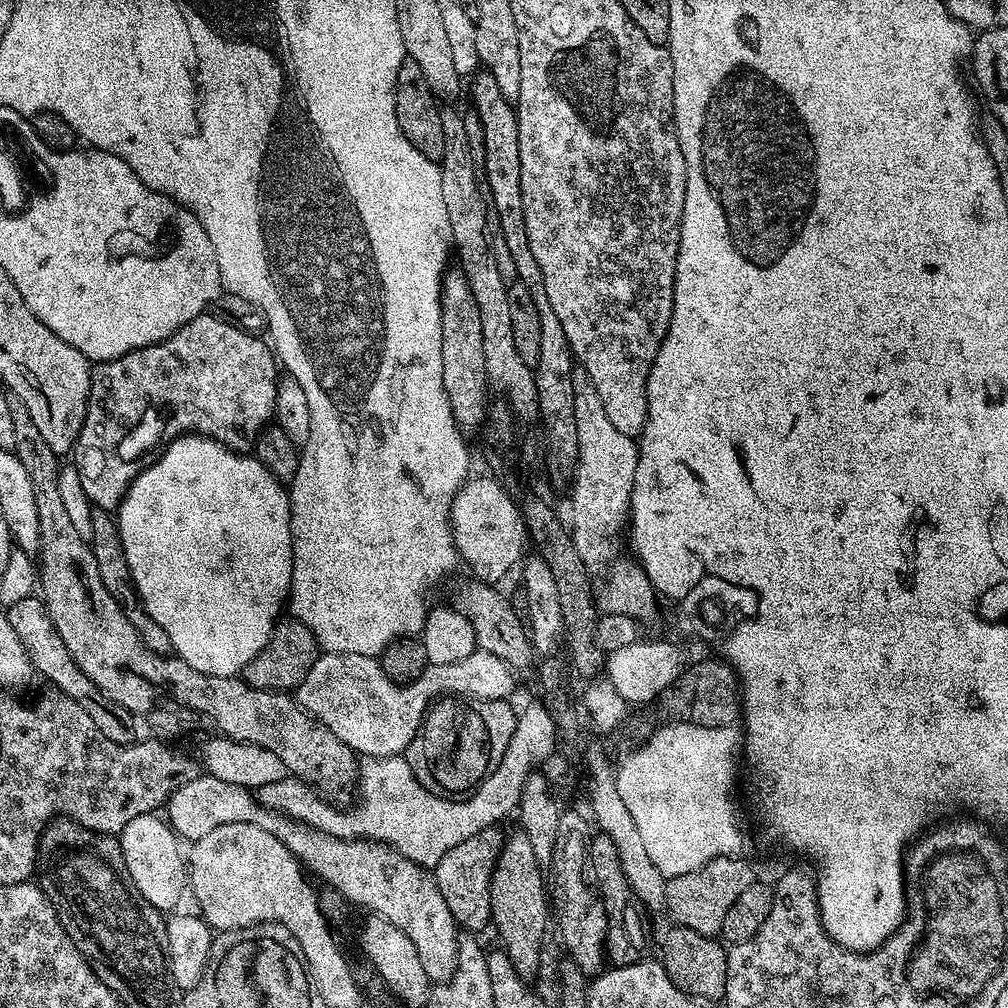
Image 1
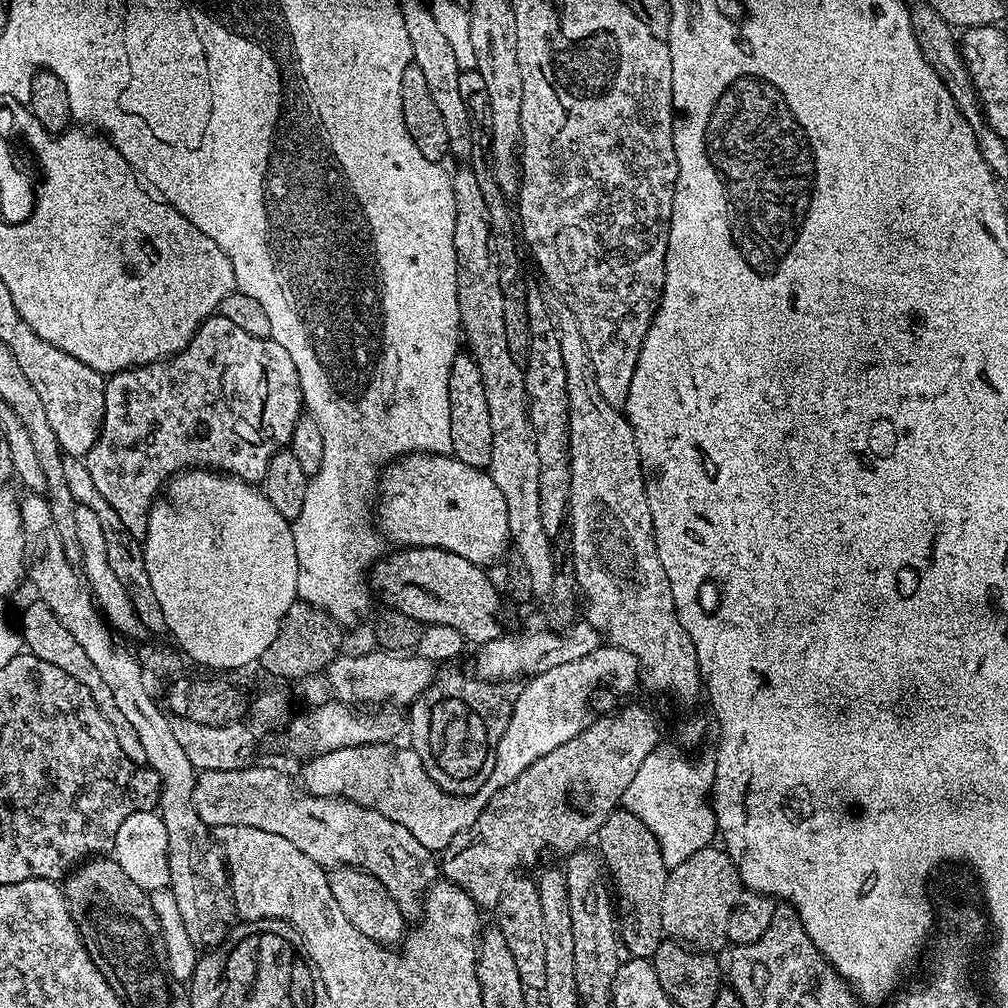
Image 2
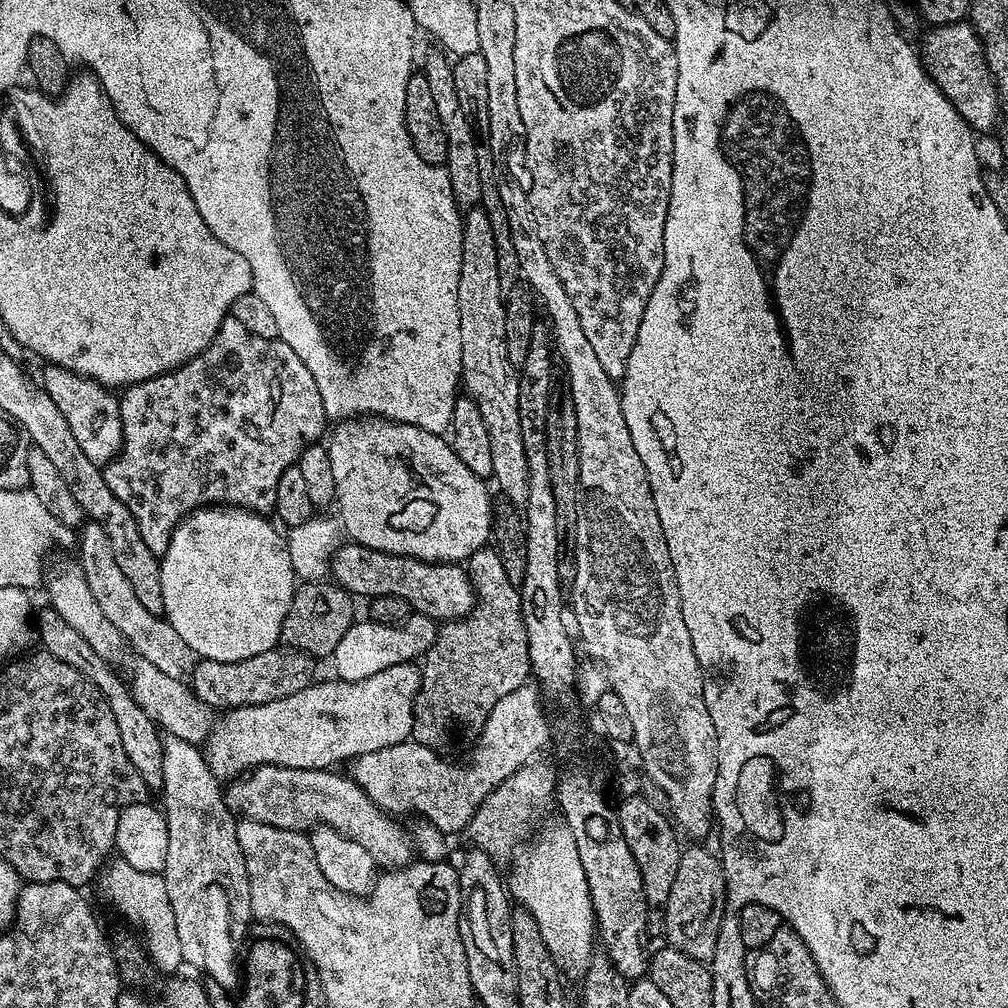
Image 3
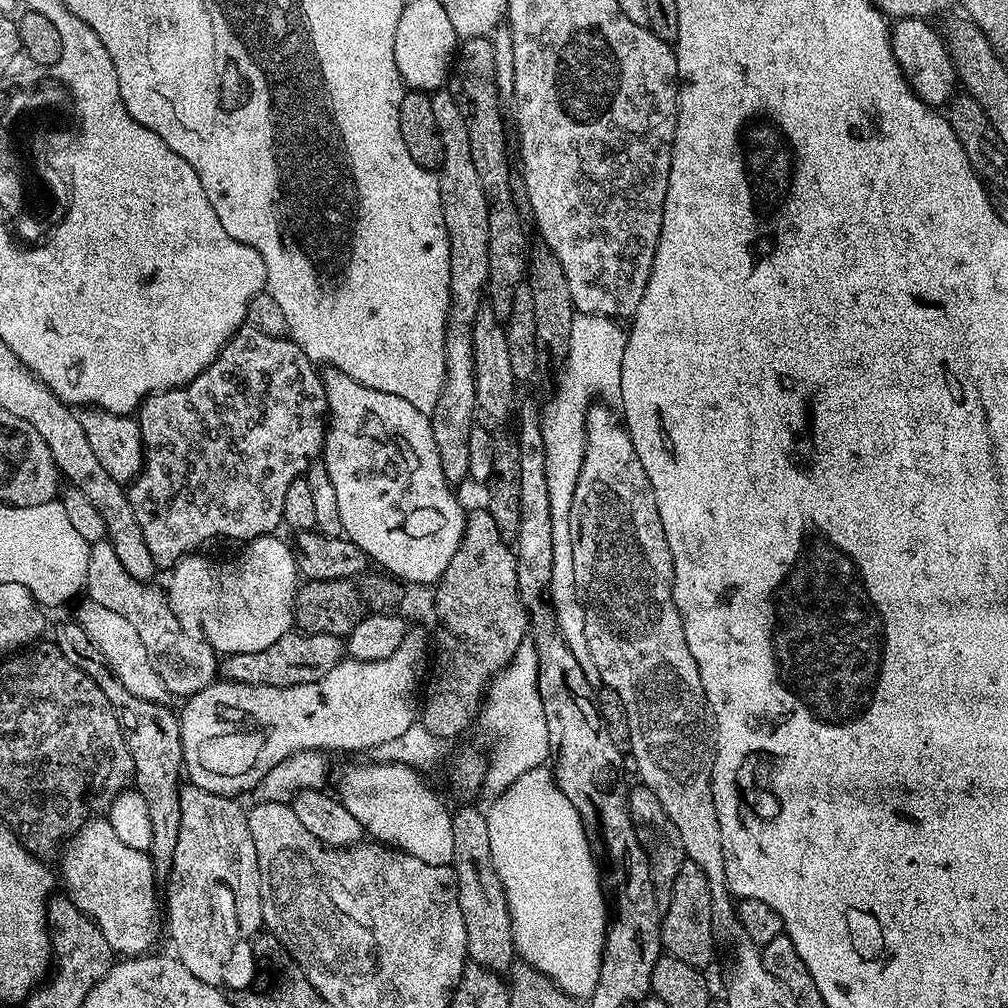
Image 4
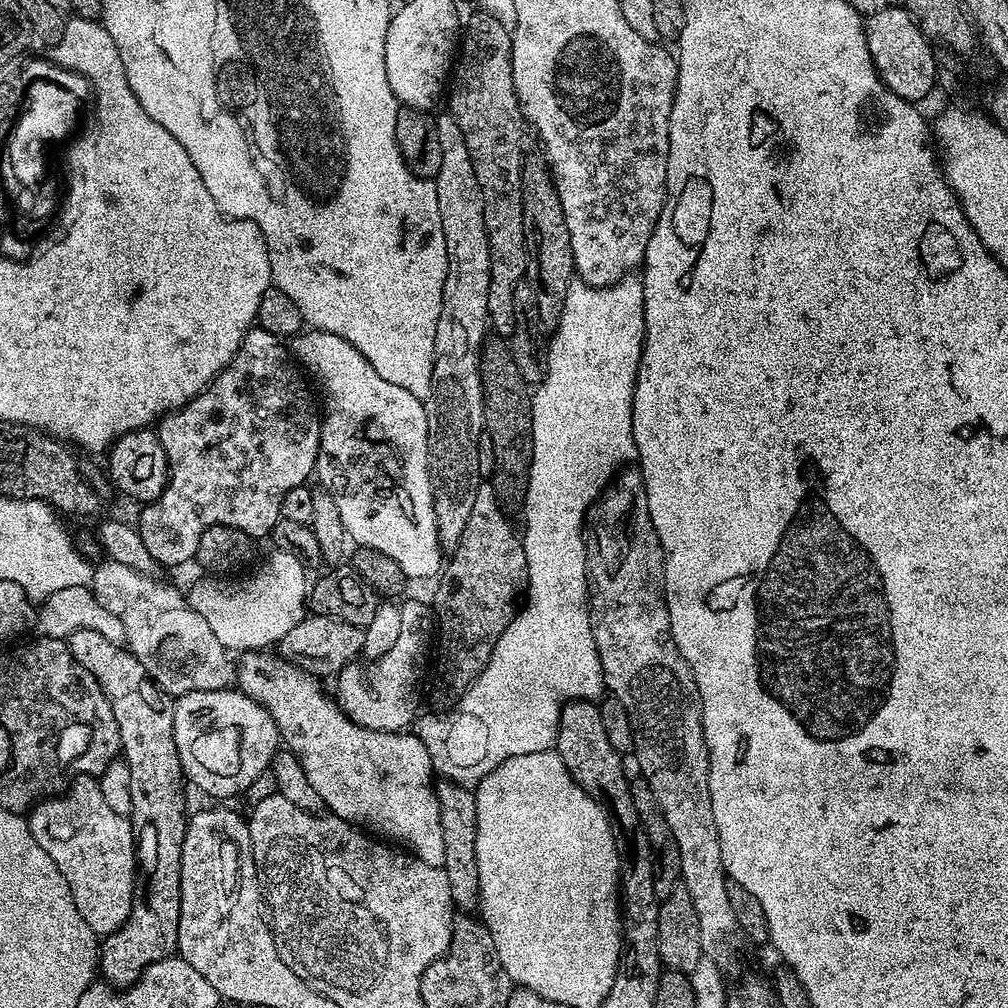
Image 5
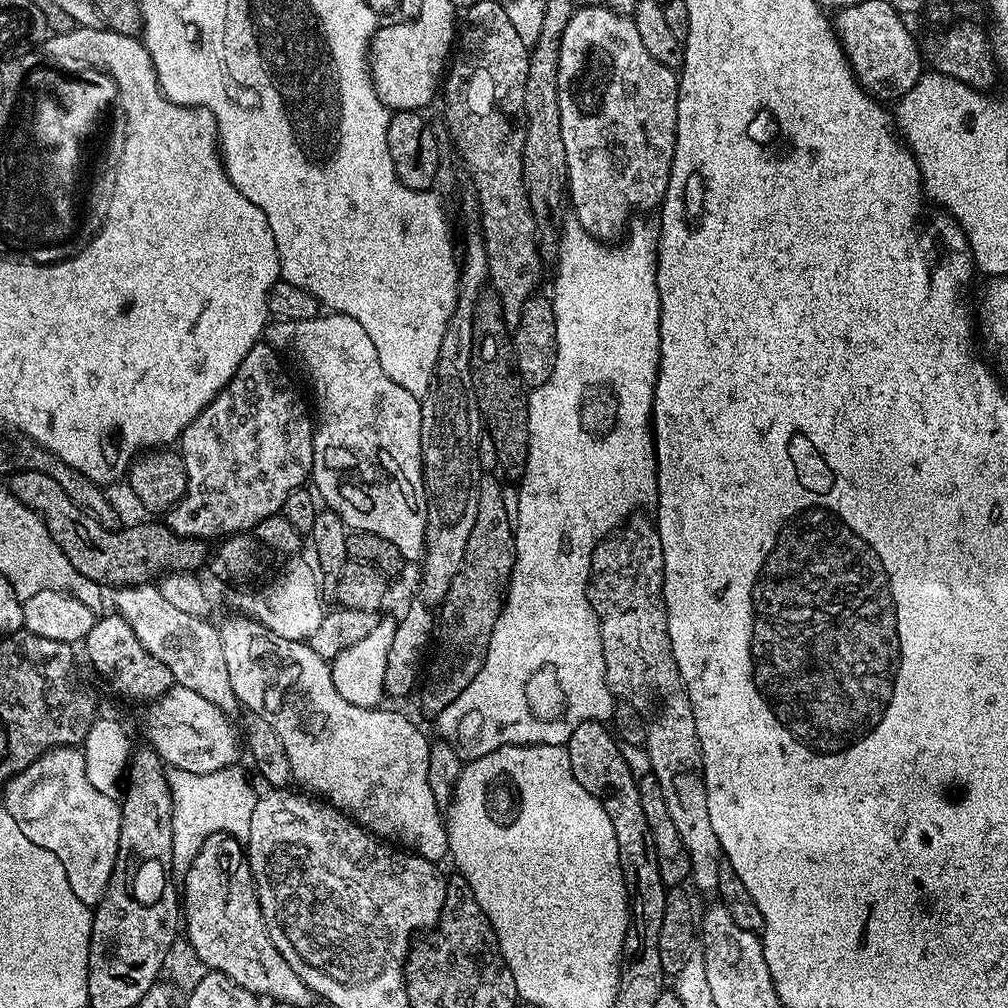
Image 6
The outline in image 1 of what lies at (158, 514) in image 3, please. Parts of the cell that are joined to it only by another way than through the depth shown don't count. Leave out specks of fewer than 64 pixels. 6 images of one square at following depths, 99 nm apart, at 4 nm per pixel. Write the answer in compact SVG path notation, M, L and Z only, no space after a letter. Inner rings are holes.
M208 315L194 317L162 342L122 354L113 360L101 360L93 367L86 418L74 449L74 467L82 478L86 498L97 509L119 509L134 478L146 471L179 436L209 436L233 452L247 453L255 445L261 428L273 419L278 361L271 347L259 335L228 323L219 315Z

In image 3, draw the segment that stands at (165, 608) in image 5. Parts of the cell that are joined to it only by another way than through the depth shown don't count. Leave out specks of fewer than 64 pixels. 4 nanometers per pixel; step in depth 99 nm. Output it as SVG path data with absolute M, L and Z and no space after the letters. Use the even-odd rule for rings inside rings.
M91 522L85 523L79 529L78 535L80 535L78 563L86 574L86 583L90 585L102 614L106 614L106 618L110 618L110 622L118 626L121 635L130 648L136 651L135 655L139 659L154 662L154 666L158 666L162 674L170 674L170 678L184 680L191 677L198 661L196 653L190 650L190 646L186 646L186 642L182 642L182 638L178 638L178 630L170 626L167 618L150 614L150 610L146 610L146 606L138 602L130 582L126 582L118 562L114 562L114 550L110 550L110 538L106 538L102 526Z

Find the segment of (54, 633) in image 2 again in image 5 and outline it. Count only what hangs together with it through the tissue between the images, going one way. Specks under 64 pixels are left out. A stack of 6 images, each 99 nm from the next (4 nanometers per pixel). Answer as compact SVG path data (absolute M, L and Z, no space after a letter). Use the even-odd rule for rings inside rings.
M74 630L66 643L78 666L86 666L94 674L94 682L102 686L102 694L106 694L110 710L114 710L122 758L130 770L130 819L136 834L138 887L126 922L117 932L103 937L98 948L99 975L113 988L123 990L154 962L177 951L182 842L188 816L184 812L186 777L174 742L176 700L148 675L142 662L124 644L110 642L98 630Z

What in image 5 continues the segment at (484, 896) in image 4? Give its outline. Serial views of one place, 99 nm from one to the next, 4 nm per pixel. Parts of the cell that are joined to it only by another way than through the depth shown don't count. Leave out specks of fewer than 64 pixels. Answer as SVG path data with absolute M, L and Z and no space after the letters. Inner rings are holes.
M445 778L437 779L434 787L442 818L442 839L446 842L446 862L443 870L446 878L450 878L452 902L457 909L472 910L477 907L480 899L478 862L476 861L476 843L478 842L476 794L471 787Z

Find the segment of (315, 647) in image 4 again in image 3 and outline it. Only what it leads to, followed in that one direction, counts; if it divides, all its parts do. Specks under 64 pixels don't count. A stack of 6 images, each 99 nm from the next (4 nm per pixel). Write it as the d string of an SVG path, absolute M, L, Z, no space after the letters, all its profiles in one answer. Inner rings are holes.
M286 648L263 651L238 662L218 662L217 659L199 659L190 677L190 687L201 704L216 710L227 710L242 705L260 705L289 697L307 687L312 678L311 657Z

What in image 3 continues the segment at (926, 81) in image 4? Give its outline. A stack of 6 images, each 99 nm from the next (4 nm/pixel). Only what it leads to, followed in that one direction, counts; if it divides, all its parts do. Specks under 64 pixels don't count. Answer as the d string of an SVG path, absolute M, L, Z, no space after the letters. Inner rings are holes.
M971 23L942 24L928 31L932 32L925 31L924 41L918 44L920 62L928 71L928 77L977 133L988 132L992 127L995 129L1002 101L996 90L996 81L988 69L984 47Z

